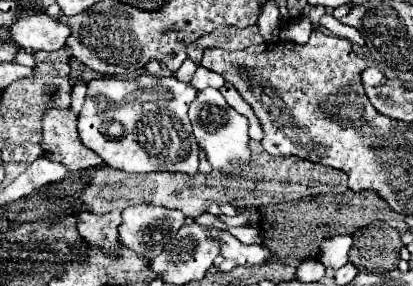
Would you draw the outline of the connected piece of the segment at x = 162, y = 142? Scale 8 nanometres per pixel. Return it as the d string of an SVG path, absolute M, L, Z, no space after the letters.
M144 72L134 80L118 80L118 78L98 78L88 84L86 100L82 112L78 116L78 134L82 142L100 154L100 158L116 170L130 174L148 174L148 172L198 172L198 144L192 136L192 126L186 116L192 100L198 90L194 90L188 82L180 82L174 76L162 76L160 72Z

